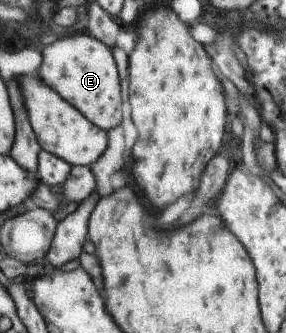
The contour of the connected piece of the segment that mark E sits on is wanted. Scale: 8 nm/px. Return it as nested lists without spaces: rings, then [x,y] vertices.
[[[81,32],[58,37],[58,41],[48,44],[42,49],[42,65],[36,71],[38,79],[46,83],[56,95],[60,95],[66,103],[69,103],[76,111],[79,111],[86,119],[90,120],[98,129],[108,131],[114,125],[120,124],[120,86],[112,53],[104,47],[104,43],[98,43],[95,37]]]

